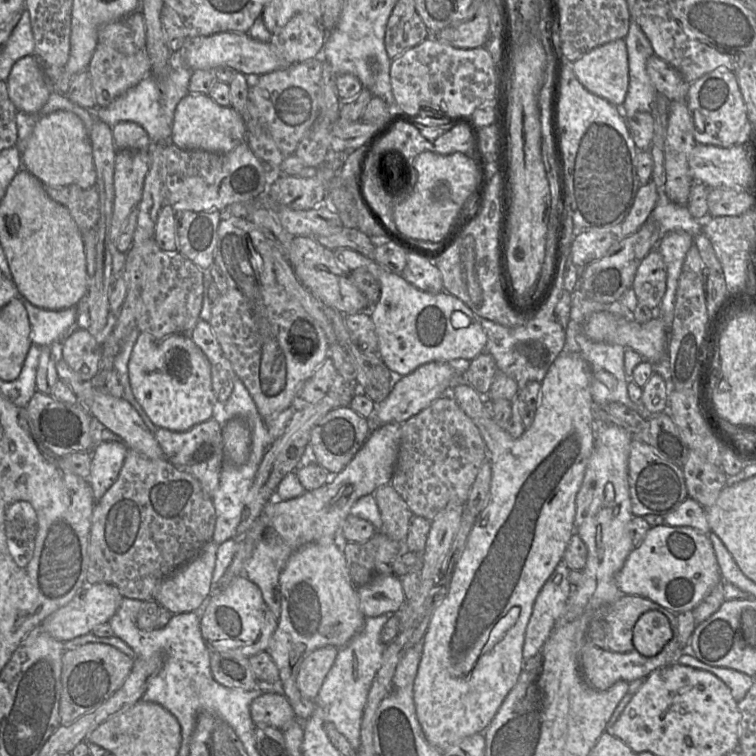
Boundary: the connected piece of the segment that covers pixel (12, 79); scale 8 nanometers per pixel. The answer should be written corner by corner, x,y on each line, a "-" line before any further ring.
34,55
19,59
6,79
8,96
17,111
36,113
46,103
50,82

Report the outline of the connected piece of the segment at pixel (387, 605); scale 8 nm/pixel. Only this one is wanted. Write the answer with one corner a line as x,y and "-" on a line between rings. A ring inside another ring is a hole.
377,574
357,589
357,595
365,617
394,614
406,600
401,580
396,575

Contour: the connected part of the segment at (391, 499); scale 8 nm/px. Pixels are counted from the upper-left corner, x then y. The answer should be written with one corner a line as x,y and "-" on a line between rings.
391,484
379,487
373,495
383,522
379,532
403,546
412,512

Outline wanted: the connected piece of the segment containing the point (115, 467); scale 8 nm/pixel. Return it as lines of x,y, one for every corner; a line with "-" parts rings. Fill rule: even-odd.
102,441
95,444
91,451
91,472
87,478
95,503
116,482
128,450
124,442

